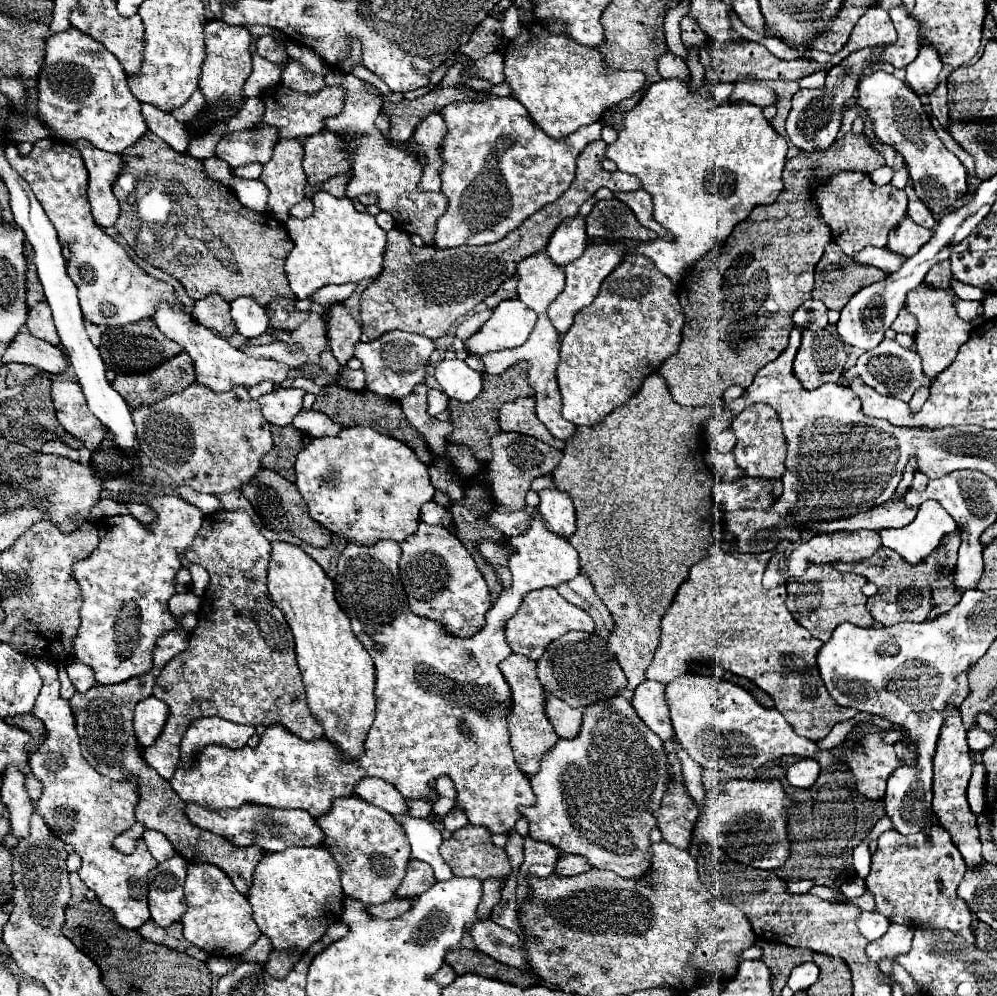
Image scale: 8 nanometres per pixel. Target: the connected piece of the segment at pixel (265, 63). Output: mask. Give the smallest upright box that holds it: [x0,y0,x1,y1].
[243,52,284,98]

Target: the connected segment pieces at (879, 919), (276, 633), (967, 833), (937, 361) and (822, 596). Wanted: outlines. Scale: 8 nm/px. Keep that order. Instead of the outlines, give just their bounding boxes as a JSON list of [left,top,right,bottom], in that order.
[[859,912,889,940],[143,510,323,780],[933,704,981,868],[905,282,971,380],[787,564,873,642]]

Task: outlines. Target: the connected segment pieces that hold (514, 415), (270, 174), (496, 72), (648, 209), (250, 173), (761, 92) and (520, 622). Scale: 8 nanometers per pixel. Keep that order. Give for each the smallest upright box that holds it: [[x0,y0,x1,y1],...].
[[499,398,565,450],[259,140,307,222],[463,52,503,84],[615,188,675,240],[233,162,261,178],[731,82,777,106],[505,588,595,660]]

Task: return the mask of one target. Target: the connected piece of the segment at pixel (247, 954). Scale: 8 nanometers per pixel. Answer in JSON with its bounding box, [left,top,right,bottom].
[237,936,273,964]

